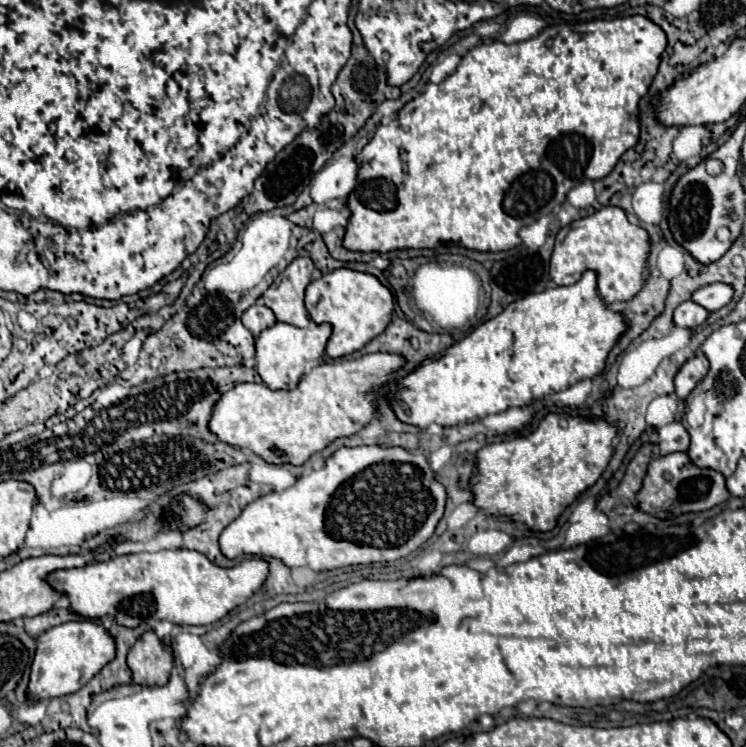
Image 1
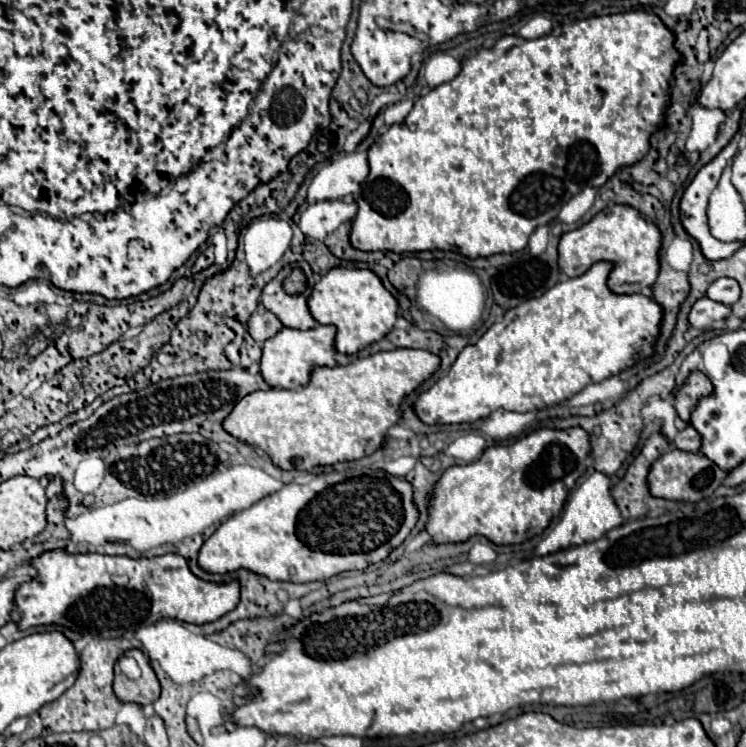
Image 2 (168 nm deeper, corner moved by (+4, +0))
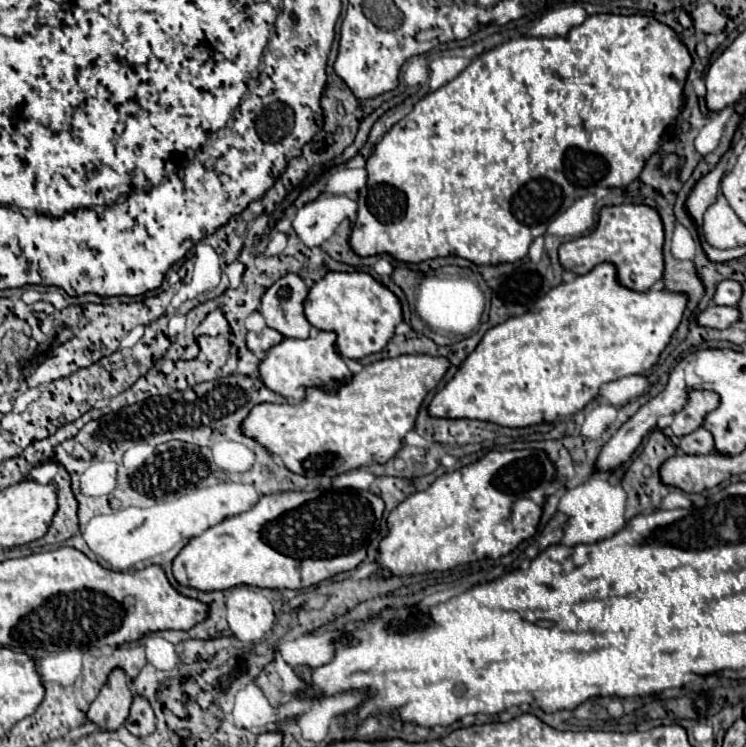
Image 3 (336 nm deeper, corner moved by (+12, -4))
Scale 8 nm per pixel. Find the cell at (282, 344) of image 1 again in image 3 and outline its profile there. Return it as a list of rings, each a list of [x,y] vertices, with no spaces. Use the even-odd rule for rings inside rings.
[[[316,332],[306,340],[284,338],[280,344],[268,350],[266,358],[260,364],[262,382],[280,396],[292,398],[296,402],[304,400],[306,388],[320,388],[324,392],[336,392],[340,386],[352,380],[352,372],[348,370],[346,362],[334,348],[336,334],[334,332]]]

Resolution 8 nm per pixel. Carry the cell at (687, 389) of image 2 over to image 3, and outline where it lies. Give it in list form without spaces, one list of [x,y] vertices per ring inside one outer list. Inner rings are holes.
[[[696,390],[688,396],[688,404],[676,414],[674,422],[672,422],[672,432],[682,438],[690,432],[694,432],[696,428],[700,428],[704,424],[704,416],[712,410],[716,410],[720,404],[720,396],[716,396],[716,392],[708,392],[708,390]]]

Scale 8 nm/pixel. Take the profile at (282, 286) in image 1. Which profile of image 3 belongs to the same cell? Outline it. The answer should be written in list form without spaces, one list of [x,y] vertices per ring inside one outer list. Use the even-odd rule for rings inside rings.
[[[286,274],[262,296],[262,316],[266,324],[286,338],[308,338],[312,324],[304,316],[308,288],[296,274]],[[288,288],[290,296],[282,298],[280,290]]]

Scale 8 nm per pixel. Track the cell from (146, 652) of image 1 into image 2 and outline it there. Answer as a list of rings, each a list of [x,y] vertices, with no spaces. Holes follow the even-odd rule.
[[[132,648],[126,652],[126,656],[134,658],[142,670],[142,676],[138,680],[130,680],[126,678],[118,664],[114,666],[114,672],[116,672],[116,678],[114,678],[114,692],[116,696],[122,700],[122,702],[138,702],[142,706],[148,706],[152,704],[158,696],[160,696],[160,682],[158,682],[158,676],[156,672],[152,670],[150,666],[150,660],[148,656],[138,650],[138,648]]]

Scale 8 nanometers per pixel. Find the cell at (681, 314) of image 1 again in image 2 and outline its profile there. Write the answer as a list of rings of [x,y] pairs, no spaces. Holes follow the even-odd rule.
[[[700,298],[694,302],[690,314],[688,314],[688,320],[694,328],[704,328],[712,322],[720,322],[724,320],[726,316],[730,314],[730,306],[726,304],[720,304],[720,302],[714,302],[710,298]]]

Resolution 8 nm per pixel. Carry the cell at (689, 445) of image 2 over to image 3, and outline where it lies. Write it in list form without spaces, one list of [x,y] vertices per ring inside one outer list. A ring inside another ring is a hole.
[[[698,428],[696,432],[680,438],[680,448],[686,454],[710,454],[714,450],[714,440],[706,428]]]

